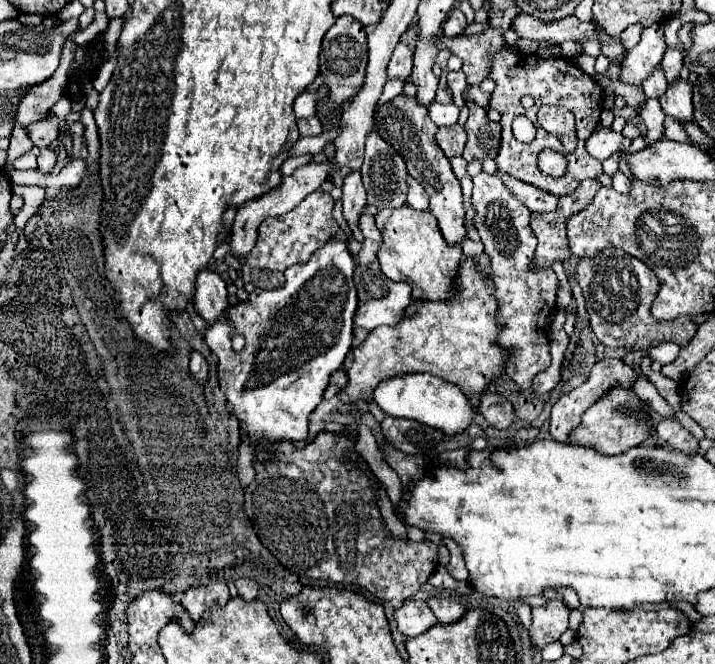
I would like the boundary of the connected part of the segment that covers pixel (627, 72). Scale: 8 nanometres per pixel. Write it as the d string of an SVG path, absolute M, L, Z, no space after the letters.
M653 24L643 28L639 44L627 52L627 58L621 62L619 80L629 86L641 86L655 66L661 62L665 52L663 24Z

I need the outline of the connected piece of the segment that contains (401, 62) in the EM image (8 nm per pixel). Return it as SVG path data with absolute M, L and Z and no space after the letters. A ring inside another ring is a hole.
M397 44L391 60L389 60L389 66L387 66L387 78L403 78L407 80L411 76L411 68L413 68L413 54L411 50L405 46L405 44Z

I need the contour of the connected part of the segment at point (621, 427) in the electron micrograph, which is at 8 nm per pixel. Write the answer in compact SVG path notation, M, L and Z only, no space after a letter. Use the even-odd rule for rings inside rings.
M613 388L609 394L605 394L601 398L603 402L595 402L589 410L585 410L585 414L581 416L579 426L571 432L569 442L577 444L577 446L585 446L585 448L593 448L605 456L615 456L615 454L623 454L627 448L639 446L645 438L655 434L655 426L643 416L643 414L623 414L617 412L617 408L633 408L639 406L639 398L631 392L631 390L623 390L623 388Z

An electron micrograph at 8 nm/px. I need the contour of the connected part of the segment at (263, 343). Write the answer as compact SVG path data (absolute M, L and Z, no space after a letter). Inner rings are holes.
M331 238L331 242L319 248L307 264L297 264L285 270L285 286L277 290L255 288L247 302L227 308L227 320L219 320L205 332L207 346L219 358L219 386L231 404L231 414L243 424L245 436L261 462L271 456L271 450L265 448L261 440L275 444L281 440L297 442L307 438L307 418L323 400L329 376L341 368L347 352L351 350L353 316L357 310L353 272L355 260L347 248L347 242ZM233 332L241 332L245 336L245 348L241 352L233 352L231 348Z

